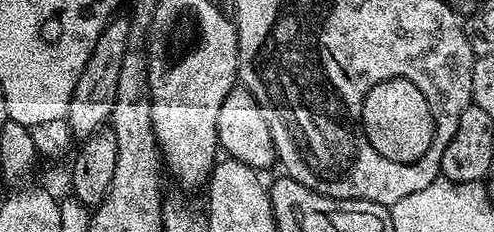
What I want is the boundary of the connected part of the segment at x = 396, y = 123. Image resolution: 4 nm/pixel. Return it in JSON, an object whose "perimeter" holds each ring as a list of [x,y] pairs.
{"perimeter":[[[391,81],[373,89],[365,103],[365,125],[367,125],[367,147],[371,153],[381,157],[383,163],[395,169],[415,169],[417,163],[433,153],[435,131],[439,127],[437,113],[429,97],[419,85],[409,85],[403,81]]]}

